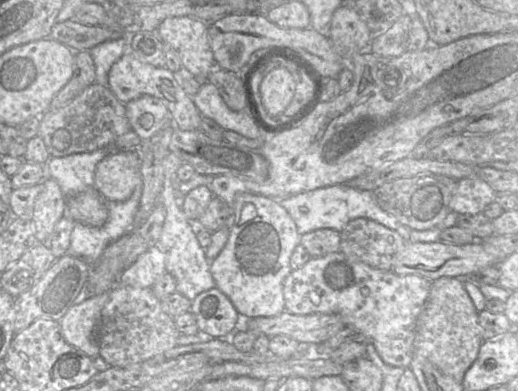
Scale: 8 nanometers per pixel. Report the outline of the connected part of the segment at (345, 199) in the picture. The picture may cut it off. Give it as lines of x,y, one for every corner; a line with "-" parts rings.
332,185
312,191
302,192
279,200
294,220
299,235
304,235
314,230
328,228
338,232
353,219
368,218
376,221
389,229
402,233
402,224
396,217
382,210
375,200
373,191
359,190
349,185

